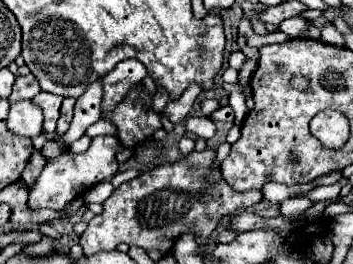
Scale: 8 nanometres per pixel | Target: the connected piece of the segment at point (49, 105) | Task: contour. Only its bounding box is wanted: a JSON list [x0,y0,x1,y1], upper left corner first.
[33,92,63,132]

